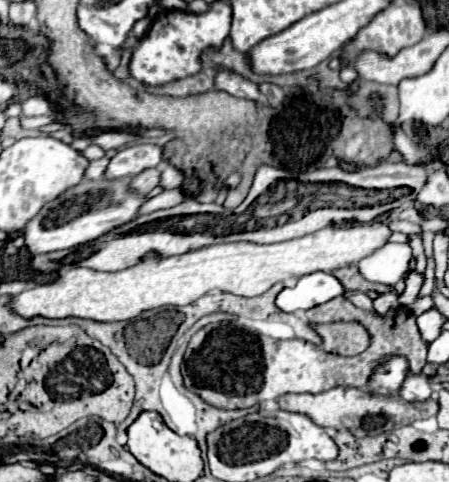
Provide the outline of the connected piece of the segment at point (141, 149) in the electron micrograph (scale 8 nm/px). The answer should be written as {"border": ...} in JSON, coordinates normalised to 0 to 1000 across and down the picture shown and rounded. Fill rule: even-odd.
{"border":[[[292,299],[247,328],[234,369],[278,369],[278,365],[305,365],[310,357],[354,344],[372,336],[363,307],[345,299]]]}

